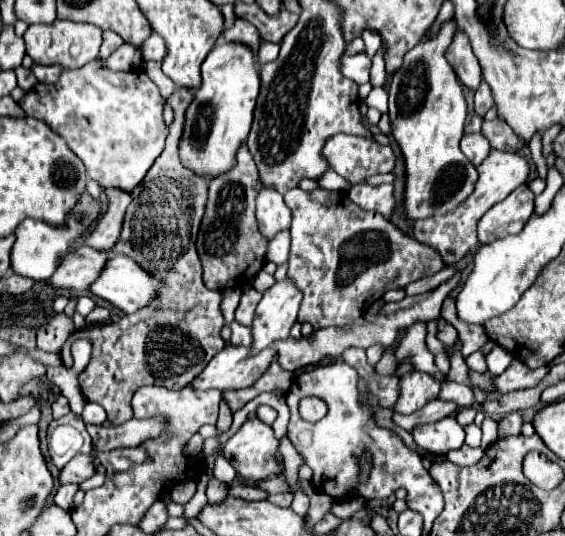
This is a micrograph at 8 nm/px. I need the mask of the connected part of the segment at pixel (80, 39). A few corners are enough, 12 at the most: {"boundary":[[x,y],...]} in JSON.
{"boundary":[[56,19],[30,25],[38,65],[78,69],[98,57],[102,31]]}

